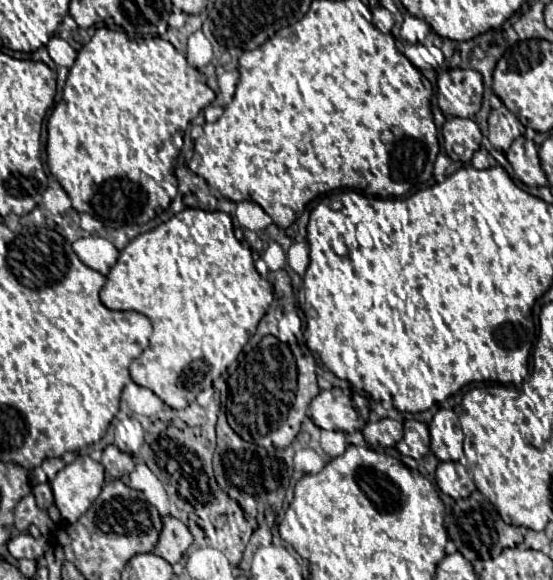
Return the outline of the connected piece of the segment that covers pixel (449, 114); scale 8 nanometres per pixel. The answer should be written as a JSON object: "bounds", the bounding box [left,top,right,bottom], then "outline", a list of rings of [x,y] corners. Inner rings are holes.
{"bounds":[437,70,483,118],"outline":[[[443,70],[437,78],[438,106],[445,118],[473,118],[483,100],[483,80],[477,70]]]}

